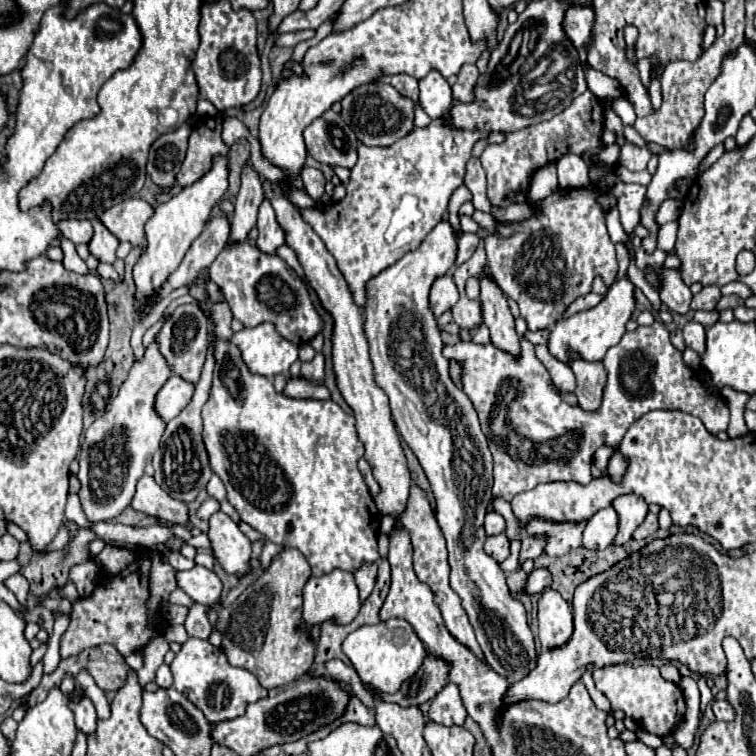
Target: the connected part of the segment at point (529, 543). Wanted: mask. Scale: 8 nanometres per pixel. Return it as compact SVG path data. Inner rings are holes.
M525 536L523 538L523 546L521 546L521 554L519 554L519 566L525 560L535 560L537 556L541 556L543 554L543 548L545 548L545 542L543 540L537 540L533 536Z

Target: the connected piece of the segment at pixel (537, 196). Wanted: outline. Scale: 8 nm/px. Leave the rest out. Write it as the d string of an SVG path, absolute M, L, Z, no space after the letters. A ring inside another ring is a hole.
M545 164L533 176L533 182L531 182L531 188L529 188L529 198L531 198L531 202L537 204L537 202L549 198L555 190L557 190L555 164Z

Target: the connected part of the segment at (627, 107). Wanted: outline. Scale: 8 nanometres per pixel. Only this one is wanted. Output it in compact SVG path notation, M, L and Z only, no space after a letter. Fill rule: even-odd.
M615 98L615 102L613 102L613 110L615 110L615 114L623 120L625 126L631 126L631 124L635 122L635 118L637 118L633 106L631 106L625 98Z

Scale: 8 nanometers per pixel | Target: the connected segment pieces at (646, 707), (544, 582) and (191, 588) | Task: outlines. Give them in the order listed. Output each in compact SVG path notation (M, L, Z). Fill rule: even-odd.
M617 664L617 666L595 668L593 680L597 690L603 692L611 702L611 710L625 712L625 716L633 718L643 730L657 734L661 738L669 736L685 716L683 690L677 684L663 680L659 668L653 664L639 664L639 666ZM677 716L679 716L679 724L675 724Z
M537 568L529 574L527 578L527 592L529 594L537 594L537 592L543 592L545 588L551 586L551 572L545 570L545 568Z
M195 566L193 570L177 572L177 584L193 598L193 602L203 604L203 606L219 604L219 598L223 592L223 584L219 576L203 566Z

